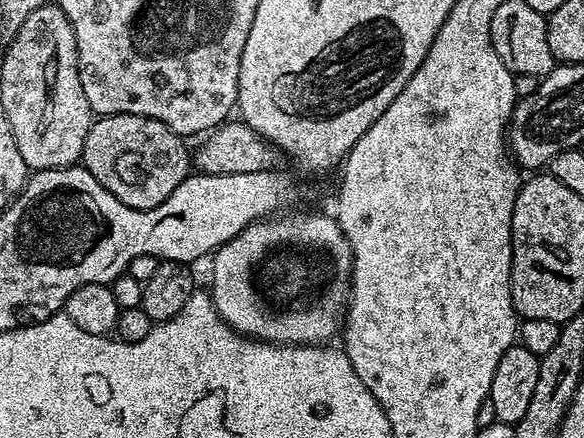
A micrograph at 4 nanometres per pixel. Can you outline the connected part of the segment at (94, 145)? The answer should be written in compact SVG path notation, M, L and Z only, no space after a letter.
M140 114L100 116L91 123L88 138L84 138L80 164L90 171L92 178L96 178L100 186L104 186L104 190L120 198L124 206L155 208L170 197L172 190L176 190L180 182L184 182L187 176L191 175L192 152L189 147L186 149L186 144L187 141L183 137L177 136L171 128L164 126L164 122L156 118L144 118Z

